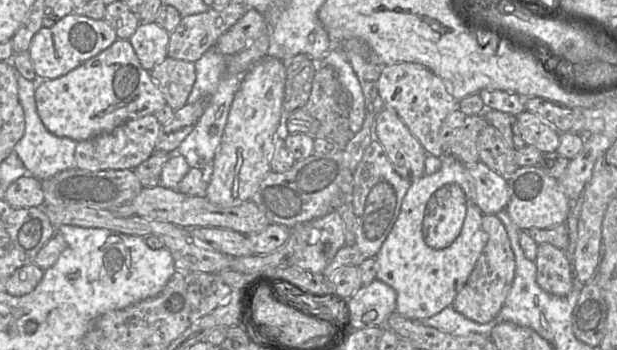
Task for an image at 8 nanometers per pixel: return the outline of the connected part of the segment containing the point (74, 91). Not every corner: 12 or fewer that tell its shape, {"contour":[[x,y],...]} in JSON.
{"contour":[[129,40],[35,89],[75,142],[166,105]]}

